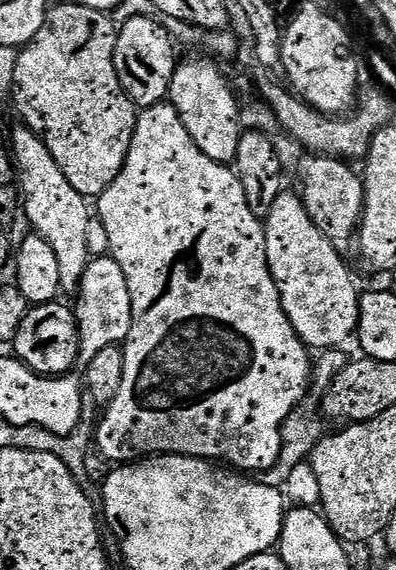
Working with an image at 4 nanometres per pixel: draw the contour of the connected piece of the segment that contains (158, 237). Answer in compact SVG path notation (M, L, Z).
M163 100L154 106L147 106L139 113L138 123L136 124L136 132L132 136L132 148L128 148L128 156L124 162L124 168L120 172L120 176L116 178L105 192L96 200L96 216L104 224L104 229L108 232L108 244L110 245L109 257L116 260L116 264L120 264L120 269L124 271L124 280L128 280L128 296L132 296L132 328L128 332L126 341L122 346L124 352L124 380L120 384L120 392L116 396L116 400L112 400L109 406L105 407L102 419L98 422L98 450L107 458L108 461L114 462L110 464L129 464L137 462L143 458L152 458L155 454L179 454L180 456L192 456L193 458L205 458L208 462L215 464L225 464L227 467L233 468L238 472L254 472L250 470L258 470L257 472L265 472L271 470L278 463L278 457L282 454L282 425L291 421L294 409L302 402L302 397L306 394L306 389L312 386L312 358L310 362L311 351L308 349L301 336L296 332L296 328L292 328L292 324L288 320L288 316L282 307L280 300L280 292L276 288L276 280L272 280L272 272L268 268L268 256L266 255L266 231L264 229L263 219L258 218L252 212L252 208L248 208L248 196L244 196L244 184L240 184L237 174L229 165L212 160L208 156L204 156L204 152L200 152L200 148L196 148L196 140L192 140L192 136L188 136L188 128L184 128L184 124L180 120L180 116L176 112L176 108L170 105L169 101Z

